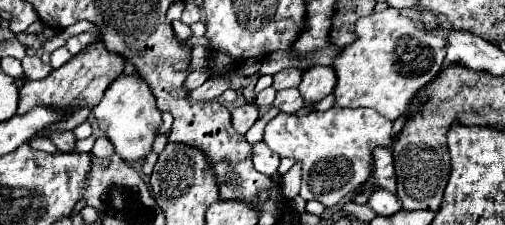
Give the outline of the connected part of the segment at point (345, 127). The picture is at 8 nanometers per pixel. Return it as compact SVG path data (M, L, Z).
M332 107L328 111L310 111L302 117L278 113L264 127L264 143L276 151L280 157L294 157L302 163L302 189L300 197L304 201L316 199L326 207L338 205L354 189L358 189L372 173L372 149L376 145L392 147L392 121L378 115L374 109L340 109Z

